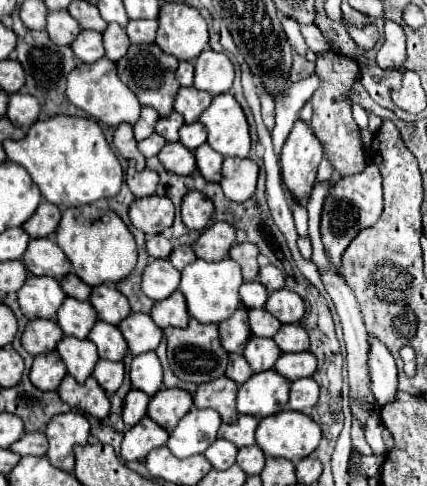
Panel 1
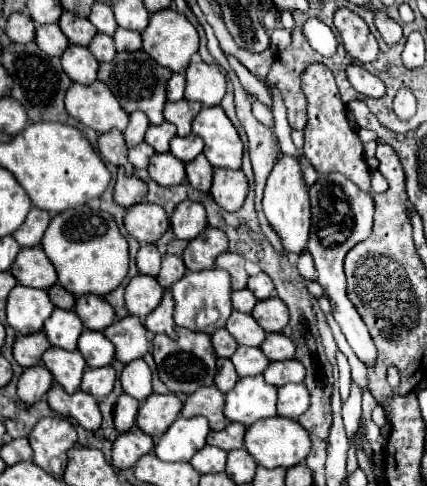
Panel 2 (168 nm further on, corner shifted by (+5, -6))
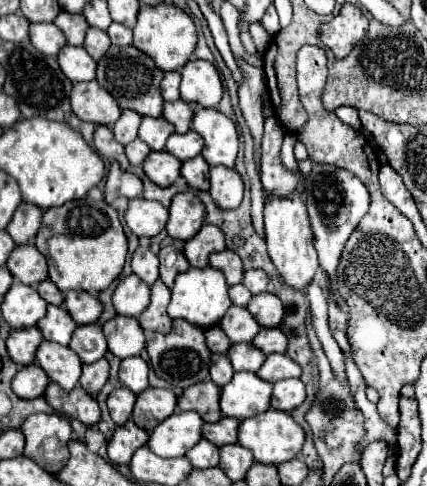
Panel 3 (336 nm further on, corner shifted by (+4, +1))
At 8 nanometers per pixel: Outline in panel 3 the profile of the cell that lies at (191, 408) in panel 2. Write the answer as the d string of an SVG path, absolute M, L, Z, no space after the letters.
M202 381L182 393L182 397L178 399L178 407L182 411L198 411L206 423L214 423L222 417L218 401L220 387L216 387L212 381Z

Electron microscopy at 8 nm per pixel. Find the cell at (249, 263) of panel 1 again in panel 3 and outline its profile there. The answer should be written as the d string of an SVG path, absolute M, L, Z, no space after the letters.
M230 249L212 253L212 255L210 255L210 265L214 265L216 269L220 269L220 271L226 275L228 285L238 285L238 283L242 283L242 279L244 279L242 259L240 259L234 251L230 251Z

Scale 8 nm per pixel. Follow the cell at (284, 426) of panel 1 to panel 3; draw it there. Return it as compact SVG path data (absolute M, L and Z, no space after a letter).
M268 409L264 413L258 413L250 419L244 419L238 429L238 443L242 447L248 447L254 453L254 459L258 463L274 463L280 465L284 461L290 461L298 457L302 445L304 445L304 429L292 419L290 413Z

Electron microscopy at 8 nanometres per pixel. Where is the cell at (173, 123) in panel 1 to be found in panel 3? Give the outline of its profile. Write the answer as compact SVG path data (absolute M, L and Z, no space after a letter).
M144 117L140 125L140 139L148 143L152 151L162 151L166 145L166 139L174 133L174 125L166 121L164 117Z

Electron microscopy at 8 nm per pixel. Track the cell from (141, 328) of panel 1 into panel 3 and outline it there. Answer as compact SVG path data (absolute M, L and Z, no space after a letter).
M116 315L104 323L104 335L108 339L108 349L120 359L140 355L146 347L144 329L138 325L138 319Z

